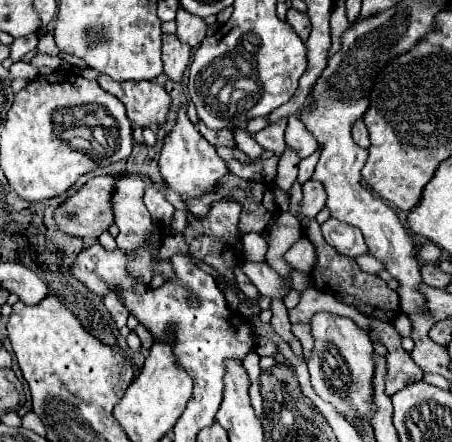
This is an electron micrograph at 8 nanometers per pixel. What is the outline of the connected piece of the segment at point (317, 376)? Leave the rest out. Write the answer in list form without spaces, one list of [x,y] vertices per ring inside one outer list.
[[[318,313],[312,319],[314,353],[308,361],[308,371],[312,375],[314,391],[328,401],[344,419],[360,419],[370,425],[370,415],[376,411],[374,405],[374,347],[368,335],[358,329],[350,319],[336,317],[328,313]]]

